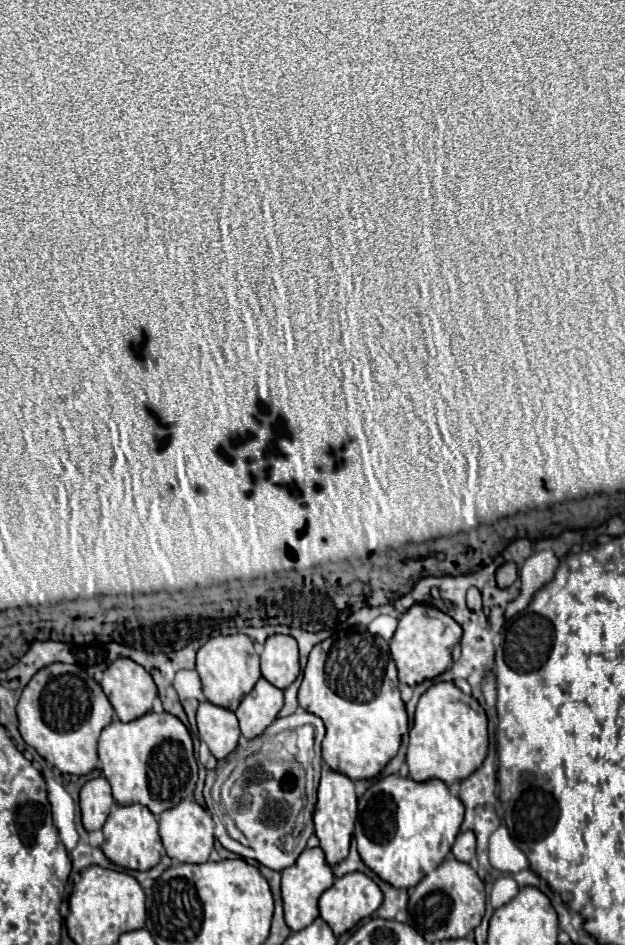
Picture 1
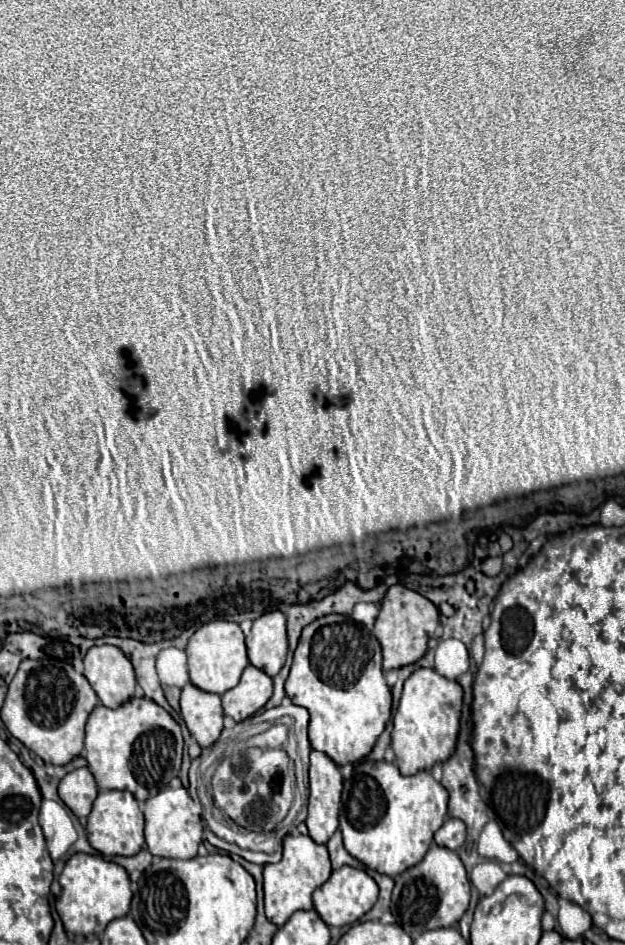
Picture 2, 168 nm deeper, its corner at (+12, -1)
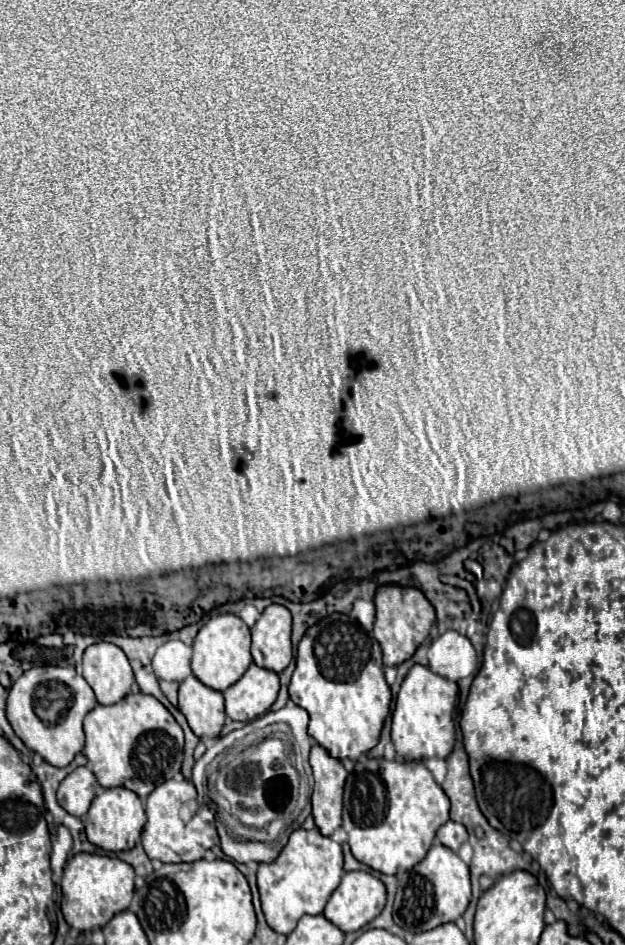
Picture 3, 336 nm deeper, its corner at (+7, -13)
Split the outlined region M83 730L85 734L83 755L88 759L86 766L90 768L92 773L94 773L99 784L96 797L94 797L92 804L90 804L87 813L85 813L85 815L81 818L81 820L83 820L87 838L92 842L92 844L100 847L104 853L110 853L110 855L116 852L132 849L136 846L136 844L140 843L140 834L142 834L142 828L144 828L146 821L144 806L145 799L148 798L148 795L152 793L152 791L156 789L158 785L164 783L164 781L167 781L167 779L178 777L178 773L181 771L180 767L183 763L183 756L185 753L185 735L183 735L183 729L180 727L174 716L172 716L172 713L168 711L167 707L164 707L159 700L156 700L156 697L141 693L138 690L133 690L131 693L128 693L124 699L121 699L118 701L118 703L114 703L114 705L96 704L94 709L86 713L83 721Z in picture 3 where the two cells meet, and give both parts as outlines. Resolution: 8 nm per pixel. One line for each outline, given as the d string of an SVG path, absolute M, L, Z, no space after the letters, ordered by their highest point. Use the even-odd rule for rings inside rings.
M133 690L114 705L96 704L83 721L86 766L103 788L124 787L145 801L167 779L178 777L185 735L178 721L156 697Z
M99 786L96 797L82 816L87 838L104 853L132 849L140 843L140 834L146 821L144 801L132 790L124 787L103 788Z

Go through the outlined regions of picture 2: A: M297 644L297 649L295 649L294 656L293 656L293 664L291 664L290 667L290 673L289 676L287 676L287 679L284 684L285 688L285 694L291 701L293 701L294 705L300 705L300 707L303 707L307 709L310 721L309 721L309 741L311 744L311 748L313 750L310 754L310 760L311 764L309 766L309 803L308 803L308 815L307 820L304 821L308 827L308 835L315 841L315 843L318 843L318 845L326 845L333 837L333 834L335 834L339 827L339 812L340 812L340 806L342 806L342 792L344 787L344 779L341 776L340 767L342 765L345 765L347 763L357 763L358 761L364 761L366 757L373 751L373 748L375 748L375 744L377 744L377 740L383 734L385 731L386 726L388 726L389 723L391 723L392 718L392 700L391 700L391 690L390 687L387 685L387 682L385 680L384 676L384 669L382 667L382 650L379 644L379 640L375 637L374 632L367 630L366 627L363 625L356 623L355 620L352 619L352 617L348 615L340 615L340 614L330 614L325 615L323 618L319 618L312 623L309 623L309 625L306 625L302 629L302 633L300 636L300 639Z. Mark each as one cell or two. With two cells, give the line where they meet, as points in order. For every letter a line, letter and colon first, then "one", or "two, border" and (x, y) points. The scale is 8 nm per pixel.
A: two, border (313, 750), (323, 752), (339, 768)

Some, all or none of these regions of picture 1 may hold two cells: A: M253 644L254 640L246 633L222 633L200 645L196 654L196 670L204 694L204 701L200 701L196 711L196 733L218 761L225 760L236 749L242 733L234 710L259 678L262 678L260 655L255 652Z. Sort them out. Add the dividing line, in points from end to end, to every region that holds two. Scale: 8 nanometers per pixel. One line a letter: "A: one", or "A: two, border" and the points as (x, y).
A: two, border (204, 699), (206, 698), (212, 703), (233, 711)

